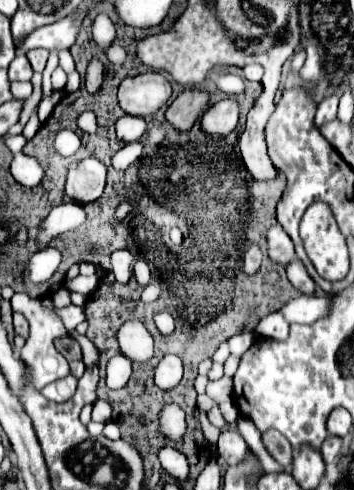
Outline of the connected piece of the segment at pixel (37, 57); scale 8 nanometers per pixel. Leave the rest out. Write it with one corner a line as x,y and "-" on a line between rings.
34,48
34,50
28,50
26,56
28,56
28,60
30,60
34,72
42,72
42,70
44,70
46,60
48,60
48,54
50,54
50,50
46,50
46,48

